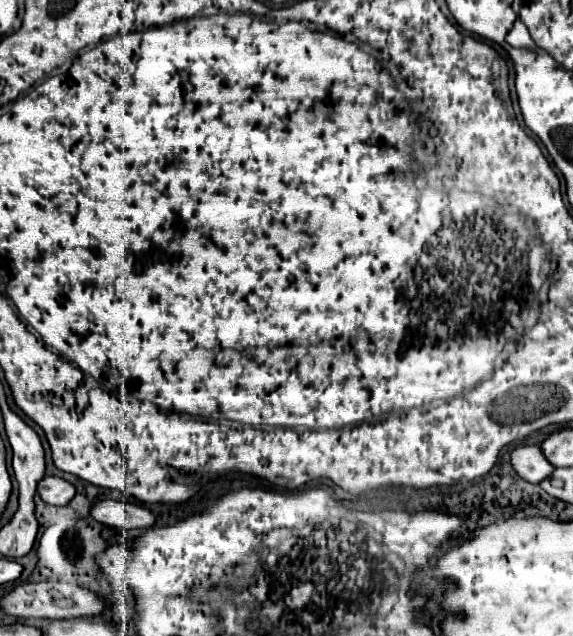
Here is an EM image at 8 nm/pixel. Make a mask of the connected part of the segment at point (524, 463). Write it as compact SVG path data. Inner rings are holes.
M520 446L512 452L512 466L520 478L540 484L554 472L554 466L544 458L540 446Z

